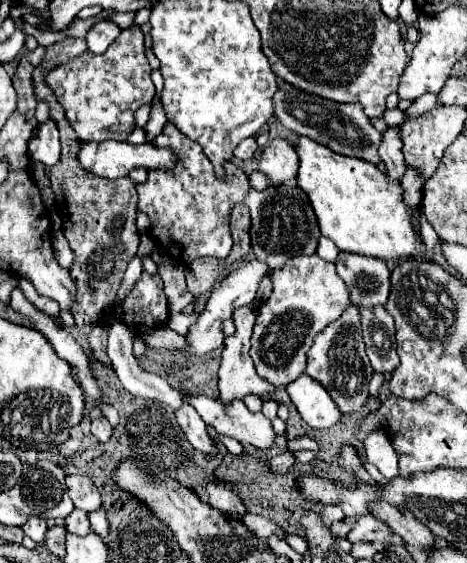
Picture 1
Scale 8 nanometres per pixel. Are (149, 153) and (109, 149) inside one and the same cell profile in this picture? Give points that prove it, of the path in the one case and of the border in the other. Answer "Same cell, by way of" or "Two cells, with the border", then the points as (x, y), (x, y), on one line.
Same cell, by way of (129, 158)

